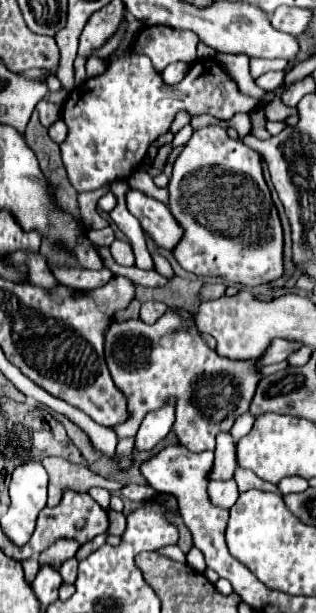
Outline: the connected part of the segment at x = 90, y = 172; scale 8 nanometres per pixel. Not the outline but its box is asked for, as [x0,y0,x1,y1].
[61,19,255,193]

